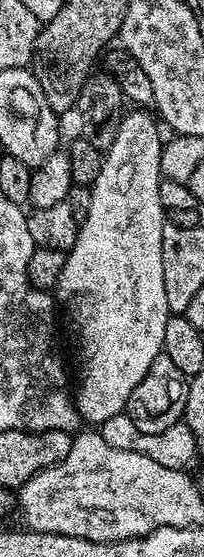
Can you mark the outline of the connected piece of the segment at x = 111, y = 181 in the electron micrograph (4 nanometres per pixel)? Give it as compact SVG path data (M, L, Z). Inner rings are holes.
M130 110L123 114L122 124L116 133L116 141L112 141L110 148L103 154L102 164L100 165L100 177L96 177L94 186L90 188L92 206L89 208L88 217L79 226L76 245L72 245L72 249L66 252L64 269L60 273L60 281L56 288L57 302L61 306L62 303L66 306L66 311L70 314L70 323L74 326L75 333L78 334L78 384L73 384L72 387L74 408L77 409L79 416L85 422L86 419L90 422L87 423L90 425L100 425L104 421L108 421L108 417L116 417L125 412L128 405L128 397L132 397L132 389L136 389L136 385L140 385L140 381L144 381L144 373L148 373L148 368L152 366L152 361L156 361L156 357L162 354L164 325L168 325L171 316L168 309L168 301L164 298L164 257L162 256L162 234L164 233L164 225L168 221L167 212L163 211L162 202L160 201L160 183L163 180L162 148L164 146L164 135L158 132L159 124L156 122L153 114L150 116L146 112L149 110Z

